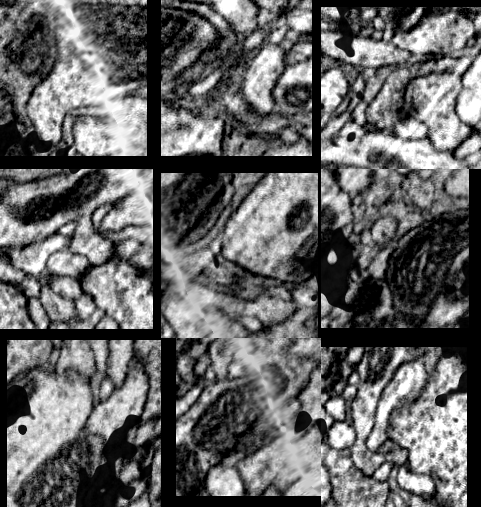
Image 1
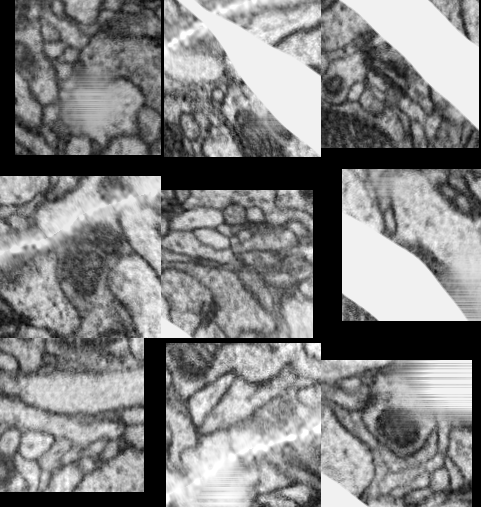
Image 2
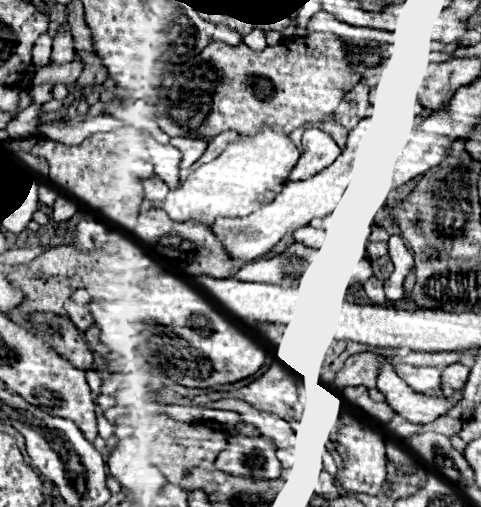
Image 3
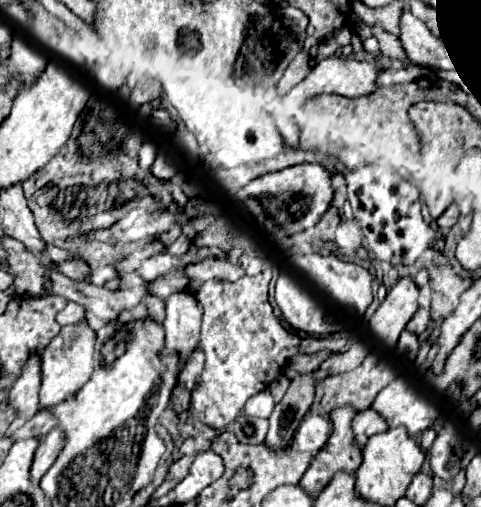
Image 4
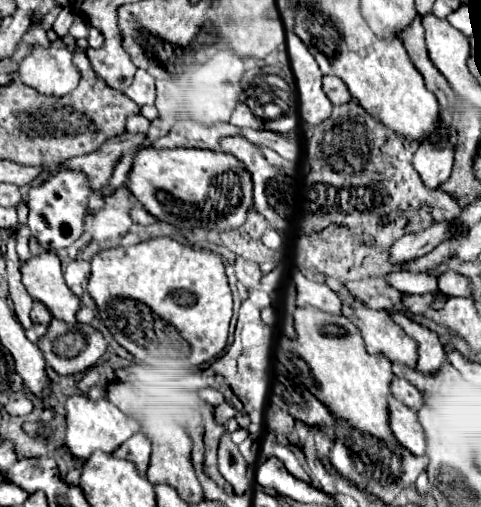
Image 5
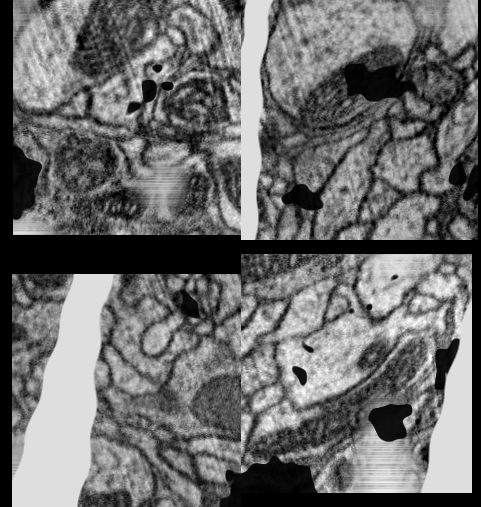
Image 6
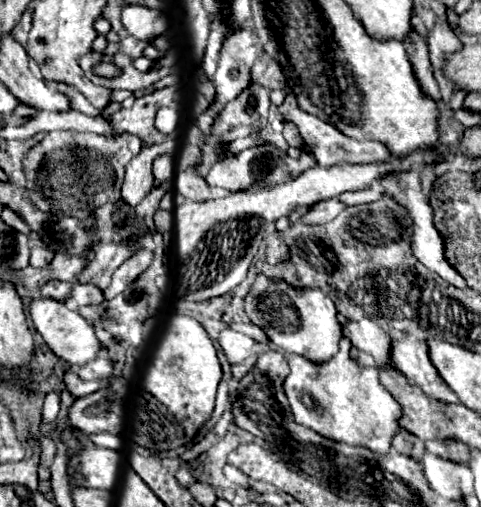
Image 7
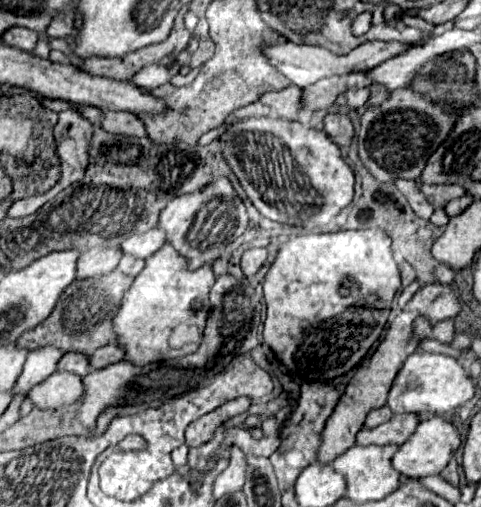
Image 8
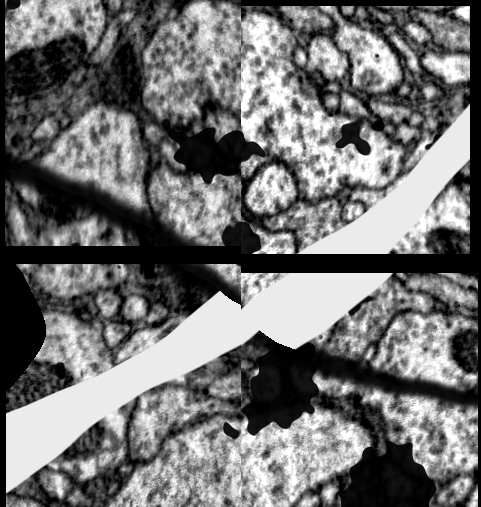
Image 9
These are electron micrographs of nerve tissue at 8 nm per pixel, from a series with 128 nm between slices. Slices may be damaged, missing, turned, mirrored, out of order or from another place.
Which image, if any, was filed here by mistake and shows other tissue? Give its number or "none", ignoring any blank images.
9

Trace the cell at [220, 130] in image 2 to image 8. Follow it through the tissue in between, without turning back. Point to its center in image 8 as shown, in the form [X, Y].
[468, 233]

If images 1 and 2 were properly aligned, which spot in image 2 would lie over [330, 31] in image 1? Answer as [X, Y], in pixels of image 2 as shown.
[285, 241]

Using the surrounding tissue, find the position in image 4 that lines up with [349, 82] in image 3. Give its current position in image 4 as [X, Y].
[108, 31]

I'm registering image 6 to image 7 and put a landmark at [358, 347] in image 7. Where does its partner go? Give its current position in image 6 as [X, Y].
[341, 292]

